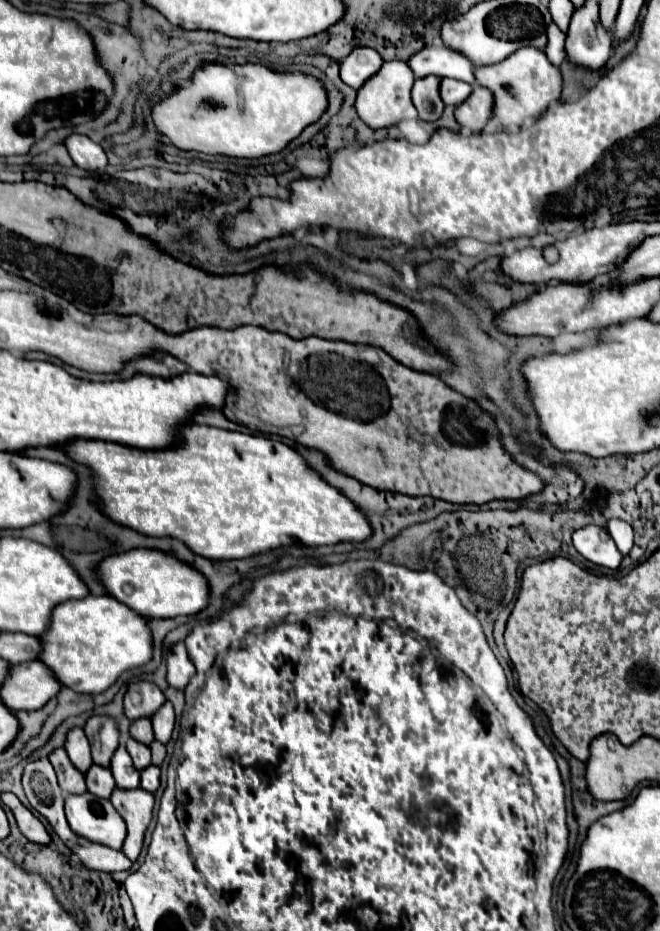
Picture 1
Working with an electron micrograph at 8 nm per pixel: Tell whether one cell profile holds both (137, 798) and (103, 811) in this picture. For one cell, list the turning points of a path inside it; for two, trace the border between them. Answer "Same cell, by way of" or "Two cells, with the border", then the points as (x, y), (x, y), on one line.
Two cells, with the border (110, 800), (114, 809), (122, 816), (127, 825), (127, 837), (121, 850)

